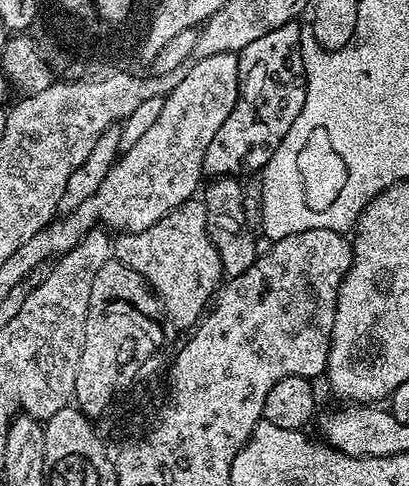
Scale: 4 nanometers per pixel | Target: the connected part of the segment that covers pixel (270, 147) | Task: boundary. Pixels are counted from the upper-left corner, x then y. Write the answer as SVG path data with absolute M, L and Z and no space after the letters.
M297 22L280 25L280 29L272 29L272 33L264 33L264 37L259 37L252 41L238 55L238 100L228 113L228 121L220 125L220 133L212 137L212 145L208 145L207 155L204 157L204 168L211 171L214 177L242 177L245 171L261 172L266 162L276 153L280 141L284 141L286 129L289 124L300 117L304 109L304 97L306 96L306 70L302 64L302 31L298 28Z

